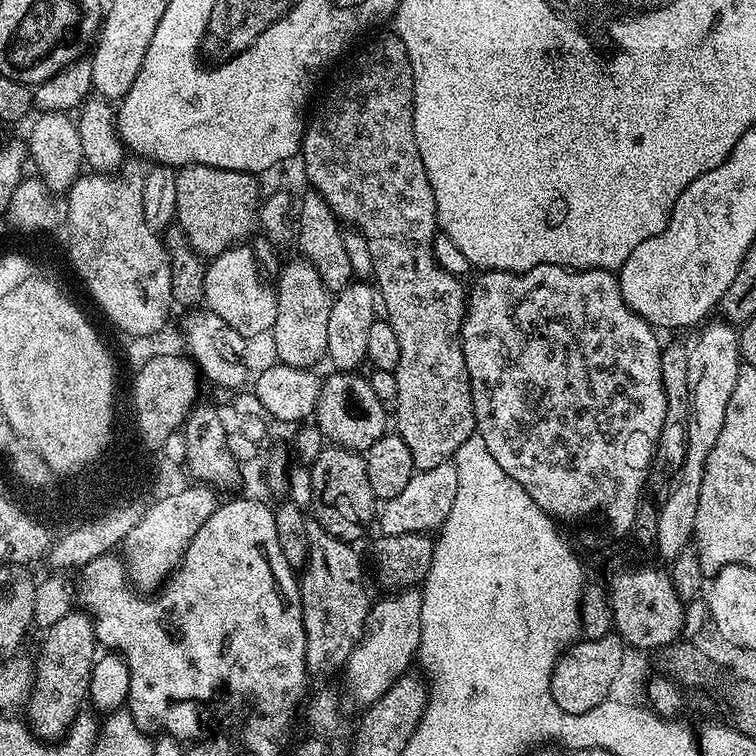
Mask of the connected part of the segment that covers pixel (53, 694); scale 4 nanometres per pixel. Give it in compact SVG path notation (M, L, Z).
M73 610L66 613L54 626L50 626L44 633L44 645L40 648L40 657L34 660L34 675L32 677L32 692L28 696L26 705L26 723L33 736L39 736L45 742L59 742L68 732L68 727L81 715L83 705L90 690L90 670L94 666L98 655L96 631L92 629L92 621L83 611Z

